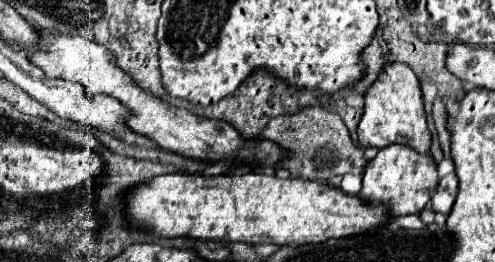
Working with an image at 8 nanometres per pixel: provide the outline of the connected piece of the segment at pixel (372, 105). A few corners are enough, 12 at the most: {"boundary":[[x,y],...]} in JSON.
{"boundary":[[387,61],[365,93],[363,147],[405,143],[431,135],[417,75]]}

